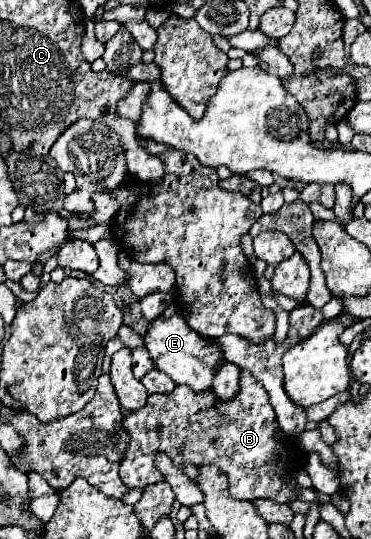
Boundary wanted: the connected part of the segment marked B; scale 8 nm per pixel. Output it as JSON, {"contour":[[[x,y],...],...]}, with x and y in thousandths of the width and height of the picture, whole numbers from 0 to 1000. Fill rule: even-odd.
{"contour":[[[650,688],[650,725],[628,744],[596,744],[590,737],[574,733],[574,725],[526,729],[499,714],[477,714],[461,733],[434,733],[434,729],[402,733],[380,763],[358,763],[342,774],[332,774],[332,792],[348,800],[353,818],[326,855],[321,881],[348,907],[439,892],[434,878],[412,863],[412,837],[445,837],[472,863],[493,863],[493,859],[526,863],[526,866],[563,863],[563,859],[585,863],[617,889],[617,918],[628,926],[677,929],[677,926],[709,922],[709,926],[736,926],[747,933],[774,933],[779,926],[795,926],[795,911],[768,904],[747,885],[768,881],[774,889],[784,889],[784,896],[795,896],[784,878],[790,870],[806,866],[806,840],[790,829],[763,829],[736,811],[747,785],[741,785],[741,763],[725,748],[725,733],[714,718],[693,711],[666,688]]]}

